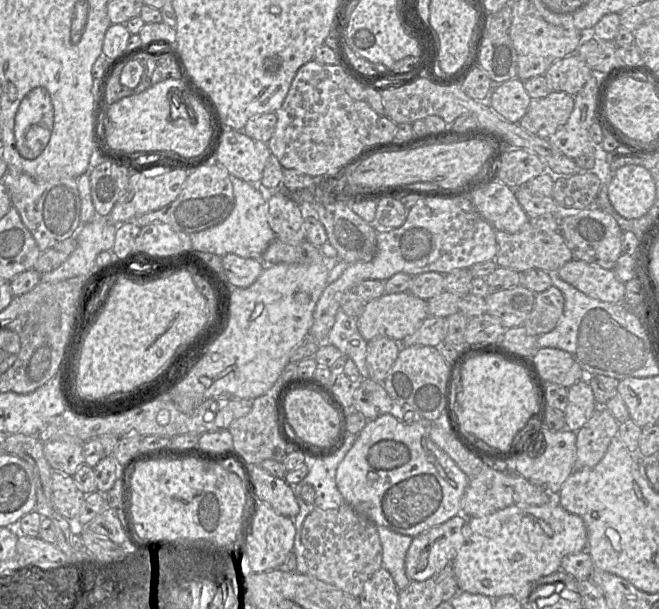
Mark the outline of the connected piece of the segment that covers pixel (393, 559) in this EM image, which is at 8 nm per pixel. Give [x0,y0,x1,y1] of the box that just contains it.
[375,525,413,591]

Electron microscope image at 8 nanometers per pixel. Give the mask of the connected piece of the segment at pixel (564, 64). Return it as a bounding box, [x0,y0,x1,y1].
[544,53,596,96]

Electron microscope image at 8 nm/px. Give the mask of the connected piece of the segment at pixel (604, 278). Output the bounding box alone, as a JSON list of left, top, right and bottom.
[557,259,625,302]

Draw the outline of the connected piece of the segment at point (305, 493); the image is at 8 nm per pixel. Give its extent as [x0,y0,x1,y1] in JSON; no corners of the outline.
[290,434,357,574]

